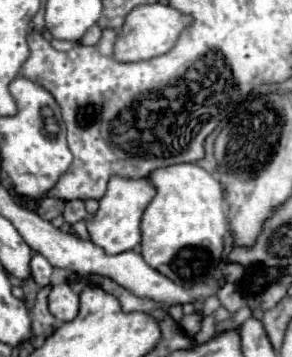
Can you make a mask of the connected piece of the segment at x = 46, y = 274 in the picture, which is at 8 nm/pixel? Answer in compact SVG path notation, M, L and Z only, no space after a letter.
M36 253L30 261L30 273L32 273L32 279L36 285L40 287L46 287L50 285L50 275L52 275L52 265L48 263L46 257L42 257L40 253Z

